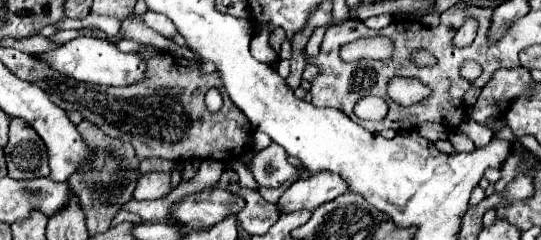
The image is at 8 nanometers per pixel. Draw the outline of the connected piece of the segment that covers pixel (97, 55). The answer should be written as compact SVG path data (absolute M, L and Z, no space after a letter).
M74 38L58 48L42 52L36 56L40 62L48 64L62 76L74 78L78 82L94 82L106 86L124 86L144 78L144 62L136 54L124 54L116 48L114 42L98 38Z

